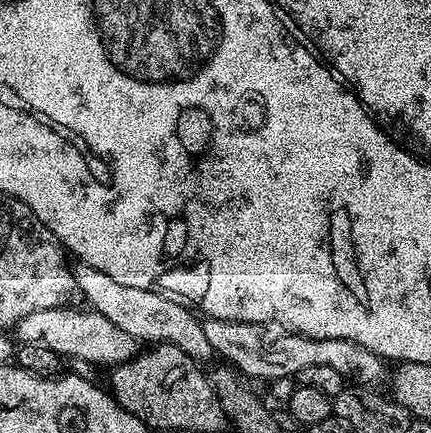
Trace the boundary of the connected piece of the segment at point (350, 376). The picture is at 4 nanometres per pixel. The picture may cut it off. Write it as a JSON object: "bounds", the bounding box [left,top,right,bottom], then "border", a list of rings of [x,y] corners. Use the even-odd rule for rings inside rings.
{"bounds":[202,317,384,385],"border":[[[207,317],[202,320],[202,325],[212,352],[248,380],[287,379],[290,375],[292,378],[298,376],[301,369],[310,369],[313,365],[329,365],[351,385],[375,385],[383,375],[384,360],[348,339],[314,339],[298,335],[296,331],[286,331],[276,323],[246,323]]]}

